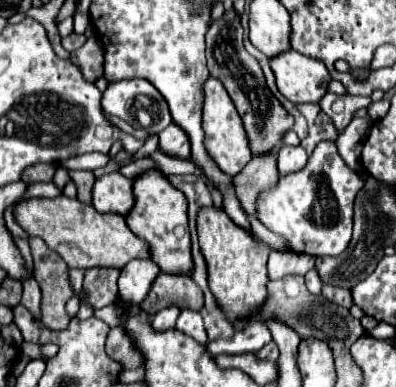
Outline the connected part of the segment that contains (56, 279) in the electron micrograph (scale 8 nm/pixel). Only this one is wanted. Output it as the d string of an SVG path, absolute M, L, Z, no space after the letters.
M29 238L29 246L31 246L31 254L33 254L33 262L35 262L35 280L41 286L41 320L45 322L45 326L53 328L53 330L63 330L67 326L67 312L65 312L65 304L67 300L71 300L75 296L73 286L69 282L69 268L67 264L47 248L47 244L41 238Z

